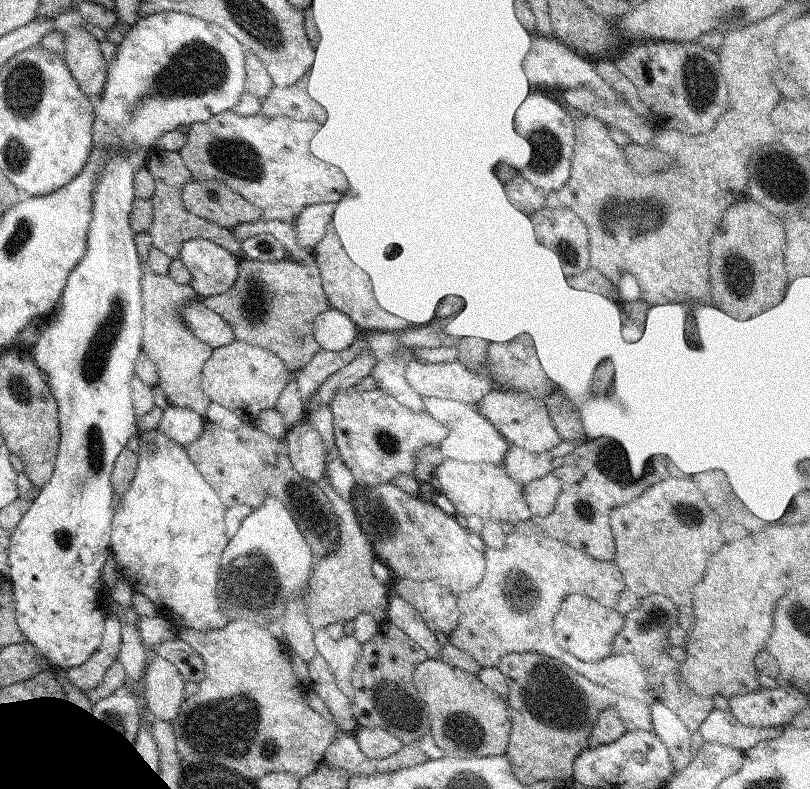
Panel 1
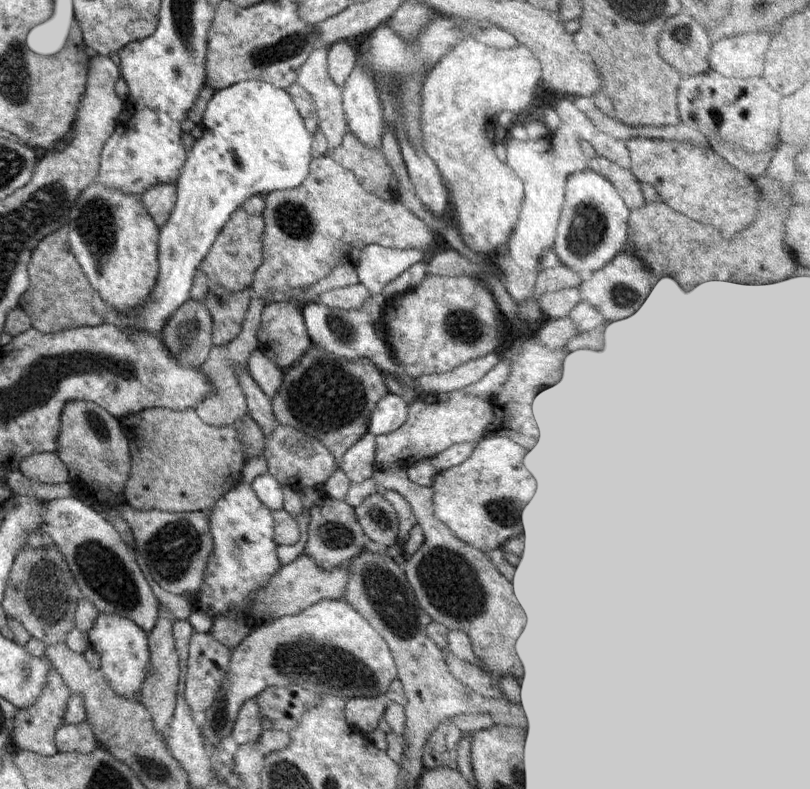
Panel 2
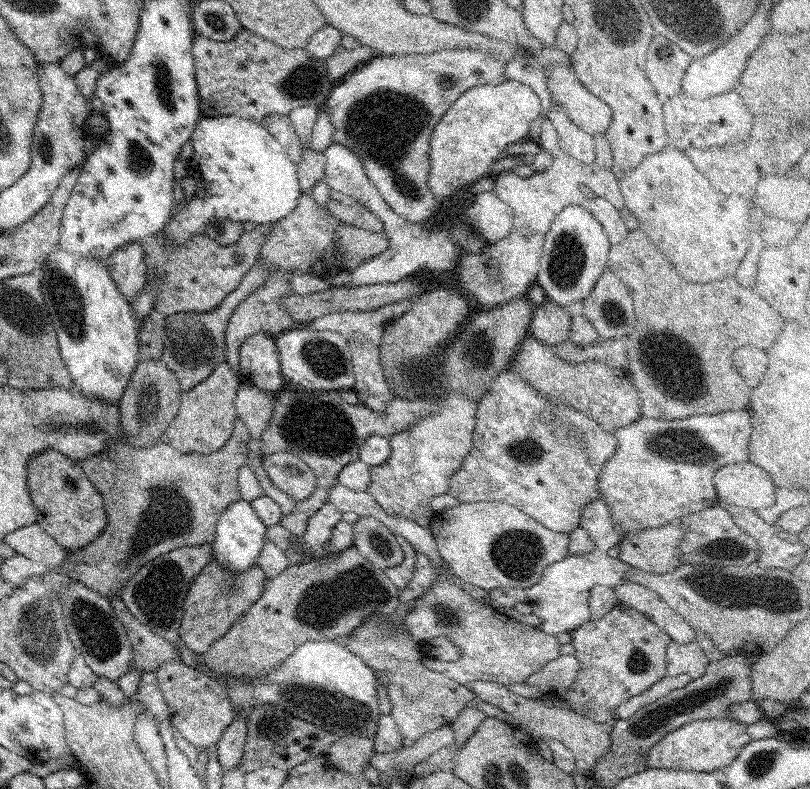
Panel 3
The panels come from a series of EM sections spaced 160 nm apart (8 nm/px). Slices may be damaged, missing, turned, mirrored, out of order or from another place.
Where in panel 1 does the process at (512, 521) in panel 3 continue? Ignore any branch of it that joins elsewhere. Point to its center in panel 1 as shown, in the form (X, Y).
(379, 439)

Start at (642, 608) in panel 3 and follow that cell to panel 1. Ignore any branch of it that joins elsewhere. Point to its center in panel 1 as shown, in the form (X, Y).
(541, 496)

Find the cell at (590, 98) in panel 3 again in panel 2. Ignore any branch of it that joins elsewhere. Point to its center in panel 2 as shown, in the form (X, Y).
(565, 69)

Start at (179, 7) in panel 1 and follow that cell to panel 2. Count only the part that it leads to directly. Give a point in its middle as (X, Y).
(314, 77)

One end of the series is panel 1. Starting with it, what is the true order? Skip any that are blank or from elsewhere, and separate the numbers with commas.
1, 2, 3

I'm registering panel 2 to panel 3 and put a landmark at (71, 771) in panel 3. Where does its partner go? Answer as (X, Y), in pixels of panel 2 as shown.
(80, 732)

